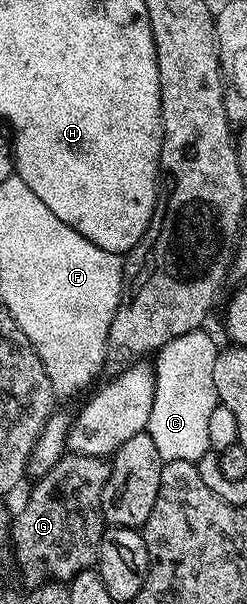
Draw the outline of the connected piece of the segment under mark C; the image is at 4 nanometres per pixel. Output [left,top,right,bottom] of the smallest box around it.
[148,329,219,462]

